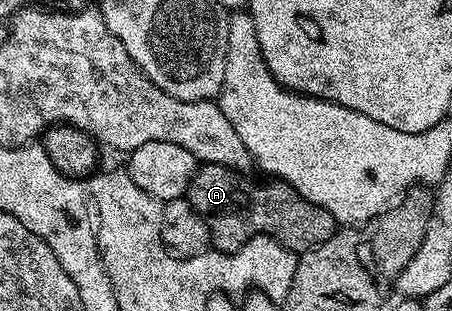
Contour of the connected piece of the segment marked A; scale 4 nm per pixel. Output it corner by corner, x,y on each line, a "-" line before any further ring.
200,163
195,169
191,185
187,187
186,200
201,214
205,226
211,235
211,248
217,252
237,252
239,248
249,242
249,238
254,236
271,236
278,240
285,248
291,249
296,254
308,252
319,244
326,242
328,238
334,236
337,231
337,221
329,210
301,198
293,186
289,186
284,180
278,178
263,178
258,184
255,180
250,180
250,175
234,172
232,168
226,168
220,164

